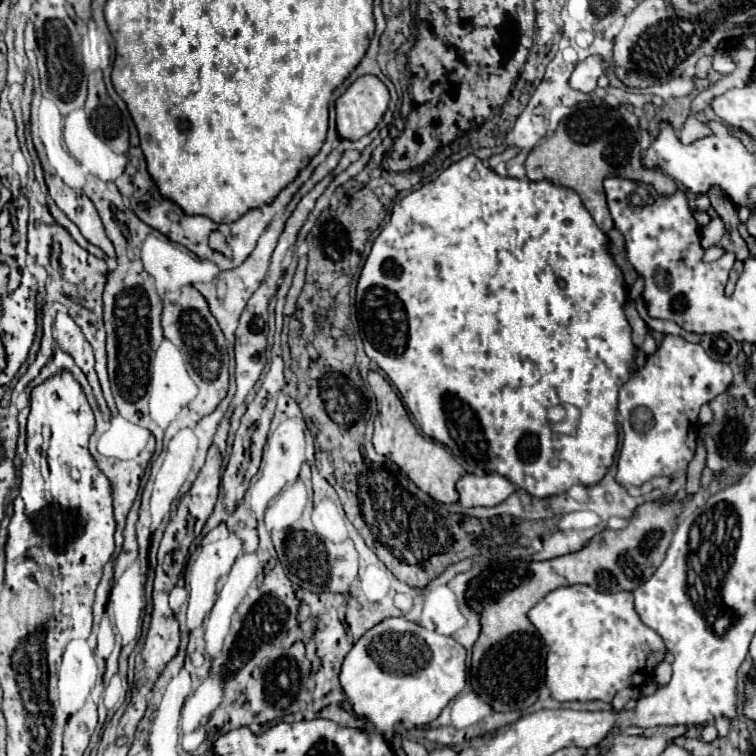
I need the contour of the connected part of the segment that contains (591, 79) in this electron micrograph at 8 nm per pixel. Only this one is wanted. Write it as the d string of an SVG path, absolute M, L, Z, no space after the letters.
M591 55L587 59L583 59L581 63L577 63L571 79L569 79L569 85L577 91L583 91L583 93L591 93L595 87L597 87L597 79L605 73L603 69L603 59L599 55Z

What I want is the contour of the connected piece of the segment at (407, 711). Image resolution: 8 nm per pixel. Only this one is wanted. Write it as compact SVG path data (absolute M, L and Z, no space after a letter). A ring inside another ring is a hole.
M393 617L377 623L353 645L343 661L339 681L353 703L355 713L365 717L375 731L385 735L385 739L391 739L397 723L415 717L415 725L427 725L439 717L443 707L457 693L463 691L467 685L467 651L453 637ZM377 659L387 663L387 671Z

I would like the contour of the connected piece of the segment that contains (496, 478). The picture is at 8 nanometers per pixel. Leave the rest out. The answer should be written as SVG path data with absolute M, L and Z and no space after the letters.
M489 473L483 477L465 475L457 481L459 503L463 507L495 507L503 503L515 489L511 481L499 473Z

